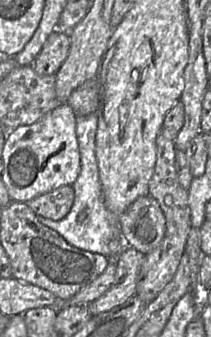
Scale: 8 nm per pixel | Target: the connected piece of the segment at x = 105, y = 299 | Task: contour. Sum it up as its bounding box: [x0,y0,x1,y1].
[88,247,145,316]

